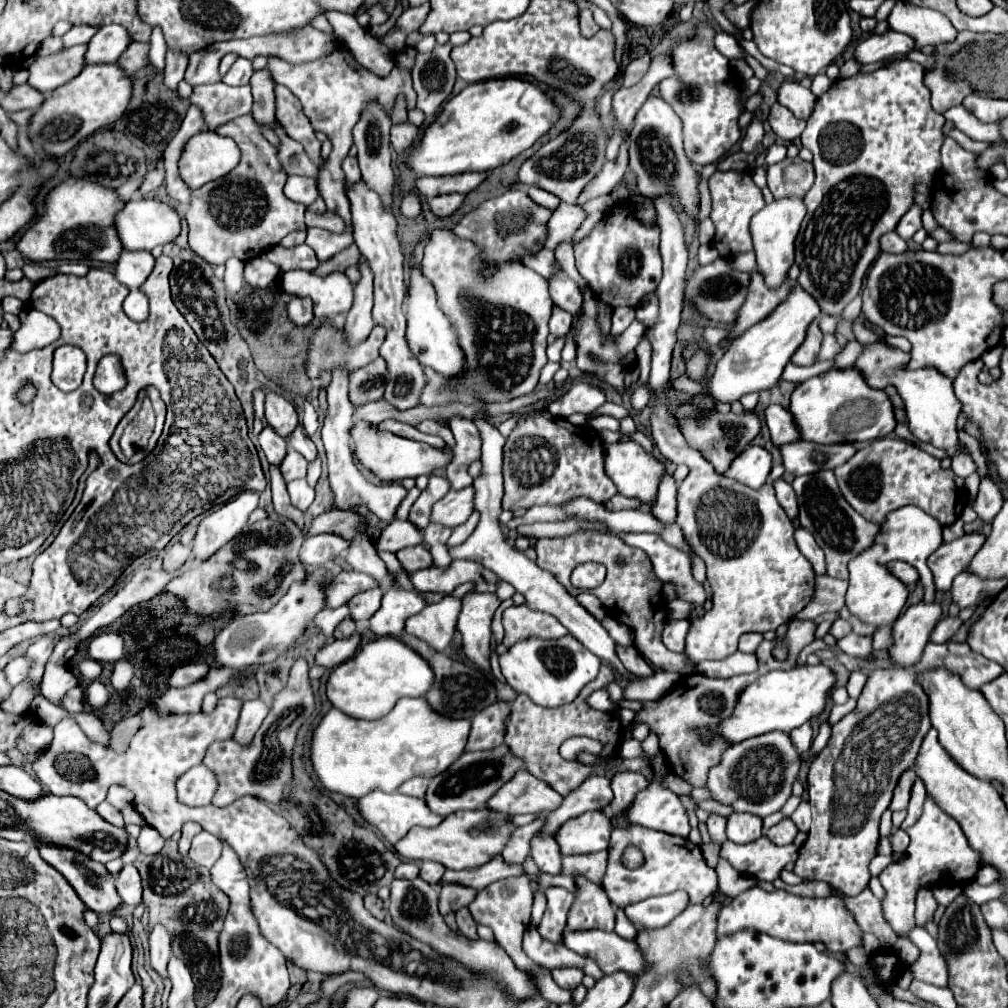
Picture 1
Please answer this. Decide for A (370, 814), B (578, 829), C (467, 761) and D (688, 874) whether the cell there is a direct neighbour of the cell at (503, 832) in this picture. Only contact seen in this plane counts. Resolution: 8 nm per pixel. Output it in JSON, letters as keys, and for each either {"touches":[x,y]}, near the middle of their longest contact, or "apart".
{"A":{"touches":[418,826]},"B":"apart","C":{"touches":[465,809]},"D":"apart"}

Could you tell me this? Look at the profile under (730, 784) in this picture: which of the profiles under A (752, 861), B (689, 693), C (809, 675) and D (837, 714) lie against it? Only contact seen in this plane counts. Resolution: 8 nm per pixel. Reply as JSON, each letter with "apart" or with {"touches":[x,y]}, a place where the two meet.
{"A":"apart","B":{"touches":[716,765]},"C":{"touches":[760,735]},"D":"apart"}

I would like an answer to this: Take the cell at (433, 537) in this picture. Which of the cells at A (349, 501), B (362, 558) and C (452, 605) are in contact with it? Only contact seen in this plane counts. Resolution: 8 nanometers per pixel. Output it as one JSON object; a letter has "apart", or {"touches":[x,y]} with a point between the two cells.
{"A":"apart","B":"apart","C":"apart"}

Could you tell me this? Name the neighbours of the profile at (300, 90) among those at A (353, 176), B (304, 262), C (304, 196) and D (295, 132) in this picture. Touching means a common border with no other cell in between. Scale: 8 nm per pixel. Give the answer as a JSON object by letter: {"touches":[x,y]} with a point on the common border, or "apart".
{"A":{"touches":[343,172]},"B":{"touches":[313,251]},"C":{"touches":[317,187]},"D":{"touches":[301,104]}}

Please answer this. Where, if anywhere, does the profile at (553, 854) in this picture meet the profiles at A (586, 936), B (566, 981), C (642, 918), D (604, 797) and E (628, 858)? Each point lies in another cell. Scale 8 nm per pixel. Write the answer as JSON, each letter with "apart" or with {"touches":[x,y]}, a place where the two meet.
{"A":"apart","B":"apart","C":"apart","D":{"touches":[544,835]},"E":"apart"}

